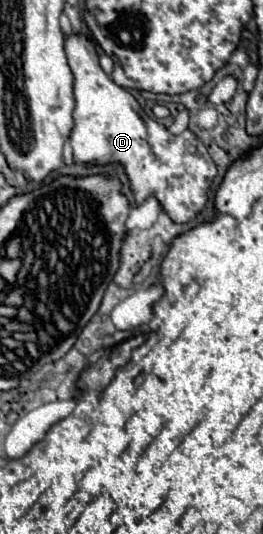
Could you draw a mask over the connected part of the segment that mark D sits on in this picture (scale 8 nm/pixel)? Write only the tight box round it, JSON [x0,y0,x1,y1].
[64,33,216,223]

